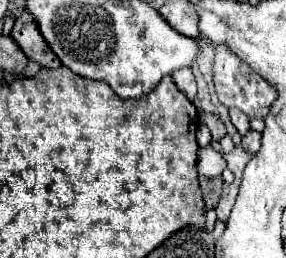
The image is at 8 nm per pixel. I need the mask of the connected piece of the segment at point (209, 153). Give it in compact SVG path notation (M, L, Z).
M210 146L198 150L198 174L206 178L216 178L222 176L224 168L226 168L226 160L220 152L216 152Z

